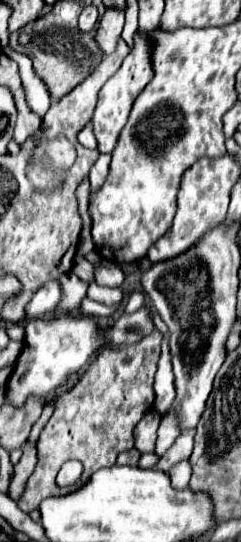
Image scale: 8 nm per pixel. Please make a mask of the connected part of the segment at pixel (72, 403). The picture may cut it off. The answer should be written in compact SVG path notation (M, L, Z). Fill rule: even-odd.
M152 331L134 345L126 347L106 347L86 369L80 381L54 403L54 413L44 425L38 439L38 465L30 475L24 495L18 501L22 511L32 511L46 497L62 497L78 491L90 475L102 467L116 463L118 453L132 449L132 429L154 405L152 383L156 373L156 363L160 357L162 335ZM68 459L80 459L84 465L82 477L74 487L58 487L56 473Z

